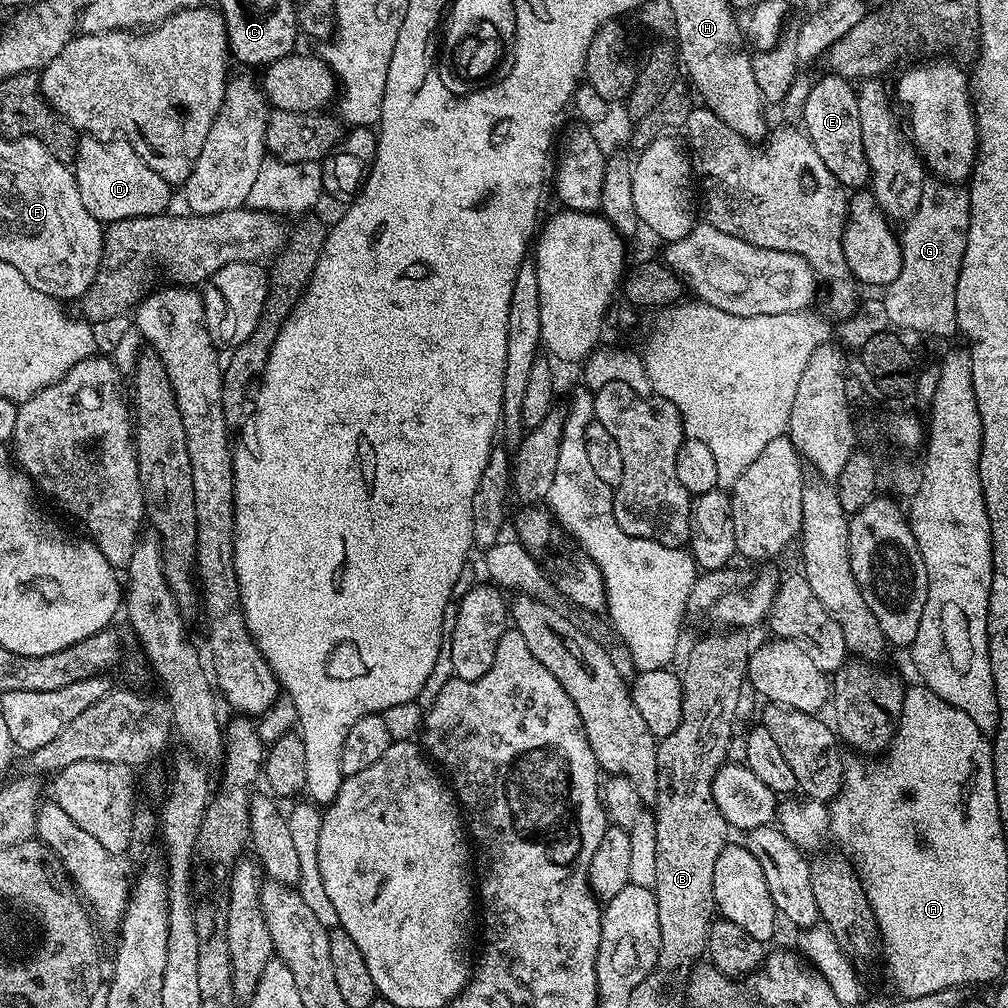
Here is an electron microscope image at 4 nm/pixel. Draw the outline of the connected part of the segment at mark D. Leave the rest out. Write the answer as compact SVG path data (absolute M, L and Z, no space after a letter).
M85 135L76 146L74 171L78 194L82 194L82 206L86 206L89 214L101 222L159 216L172 200L173 185L167 184L162 174L150 170L134 146L119 138L98 140Z

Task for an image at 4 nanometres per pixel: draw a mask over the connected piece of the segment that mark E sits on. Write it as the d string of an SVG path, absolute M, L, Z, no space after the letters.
M824 74L804 100L803 131L808 133L814 150L818 150L818 158L826 162L826 170L830 170L830 174L848 190L863 189L870 180L866 154L862 150L857 95L853 81L845 76Z

